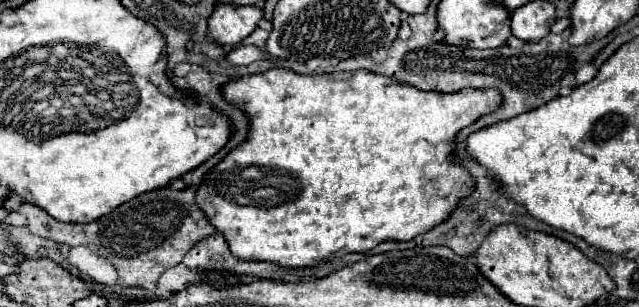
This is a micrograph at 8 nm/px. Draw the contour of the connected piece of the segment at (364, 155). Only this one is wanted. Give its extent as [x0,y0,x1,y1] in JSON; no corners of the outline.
[196,68,502,268]

